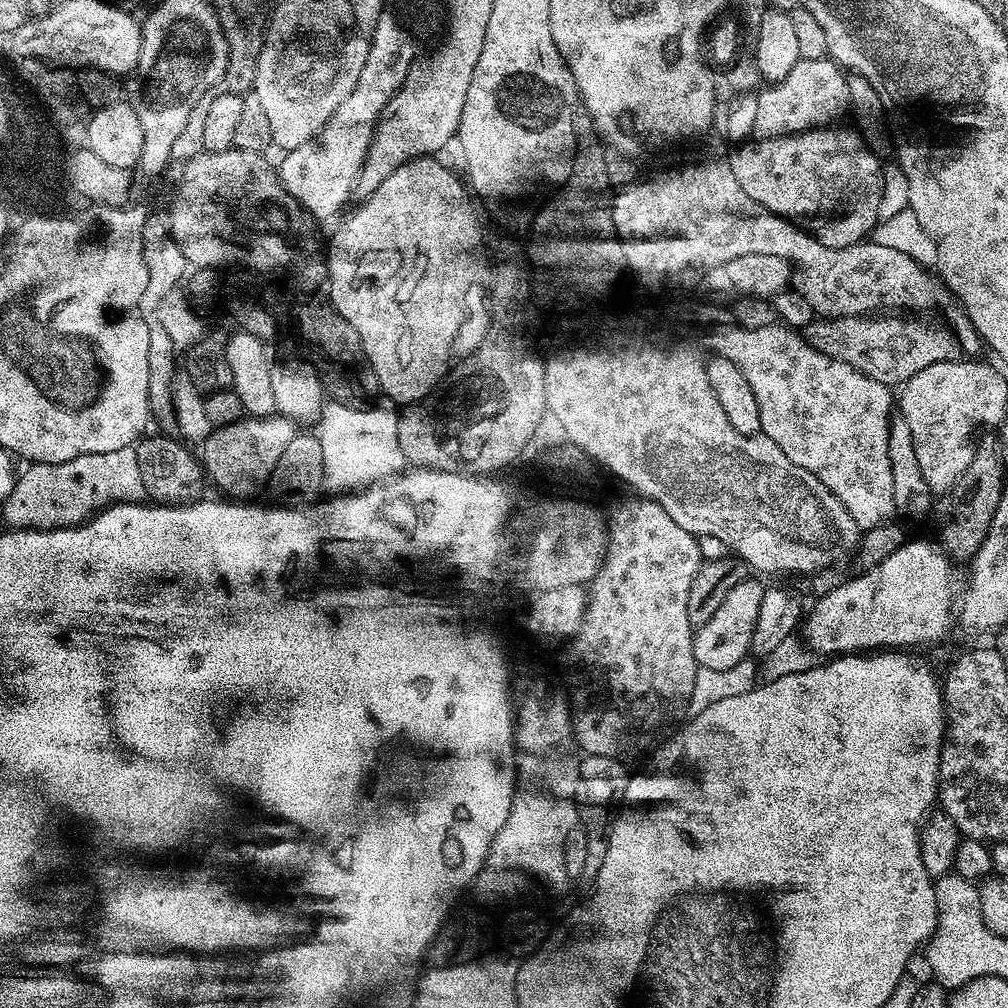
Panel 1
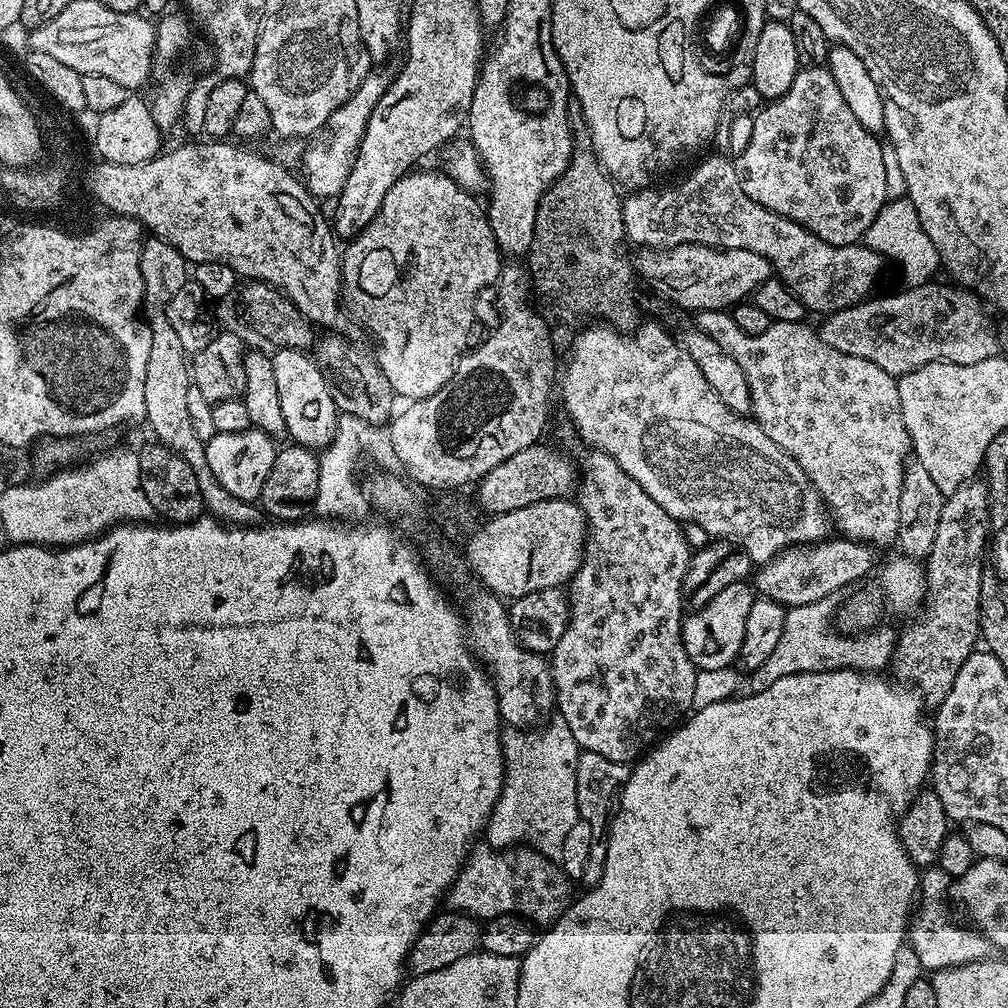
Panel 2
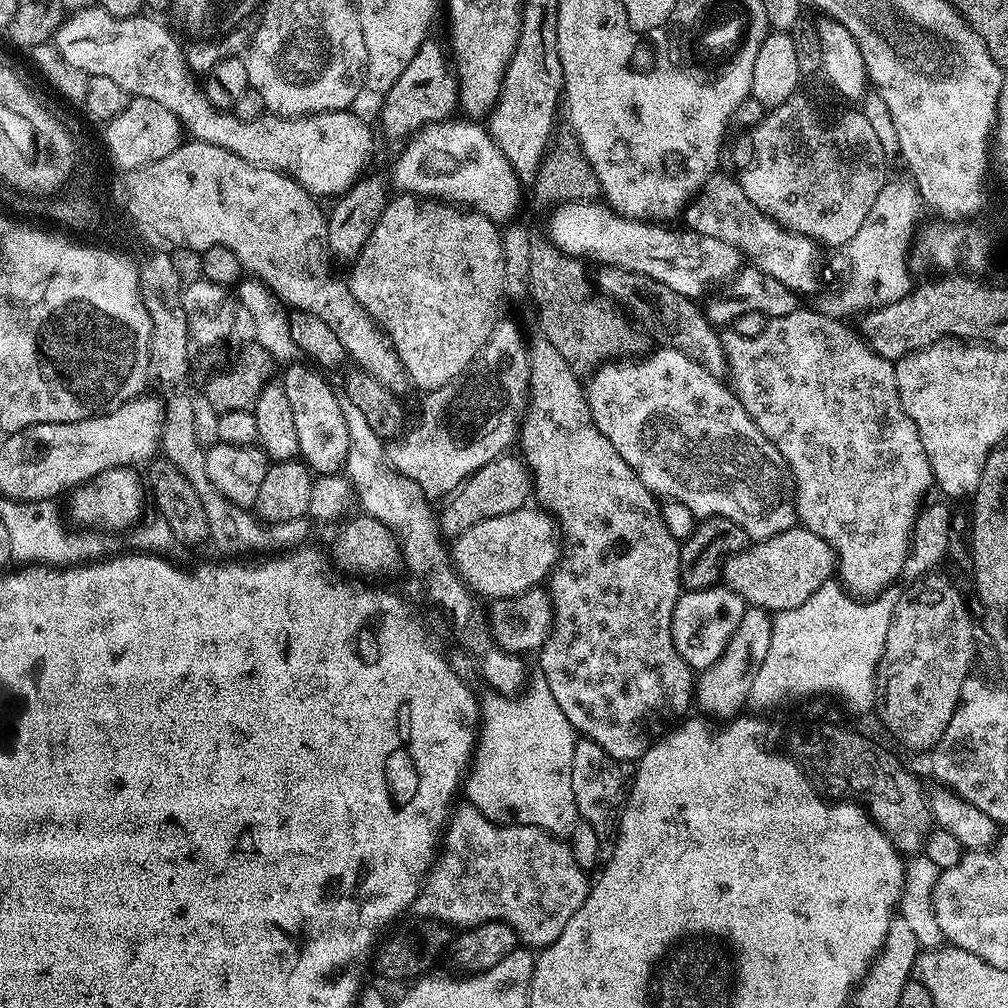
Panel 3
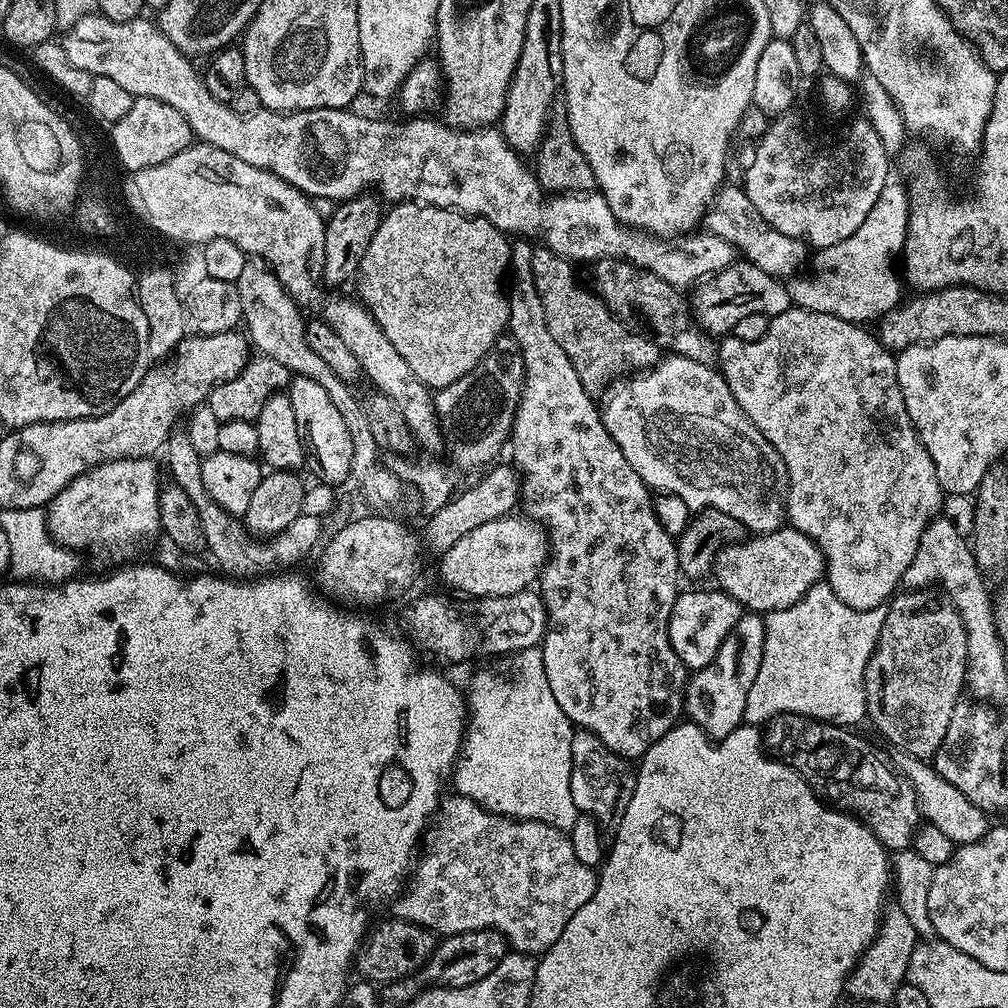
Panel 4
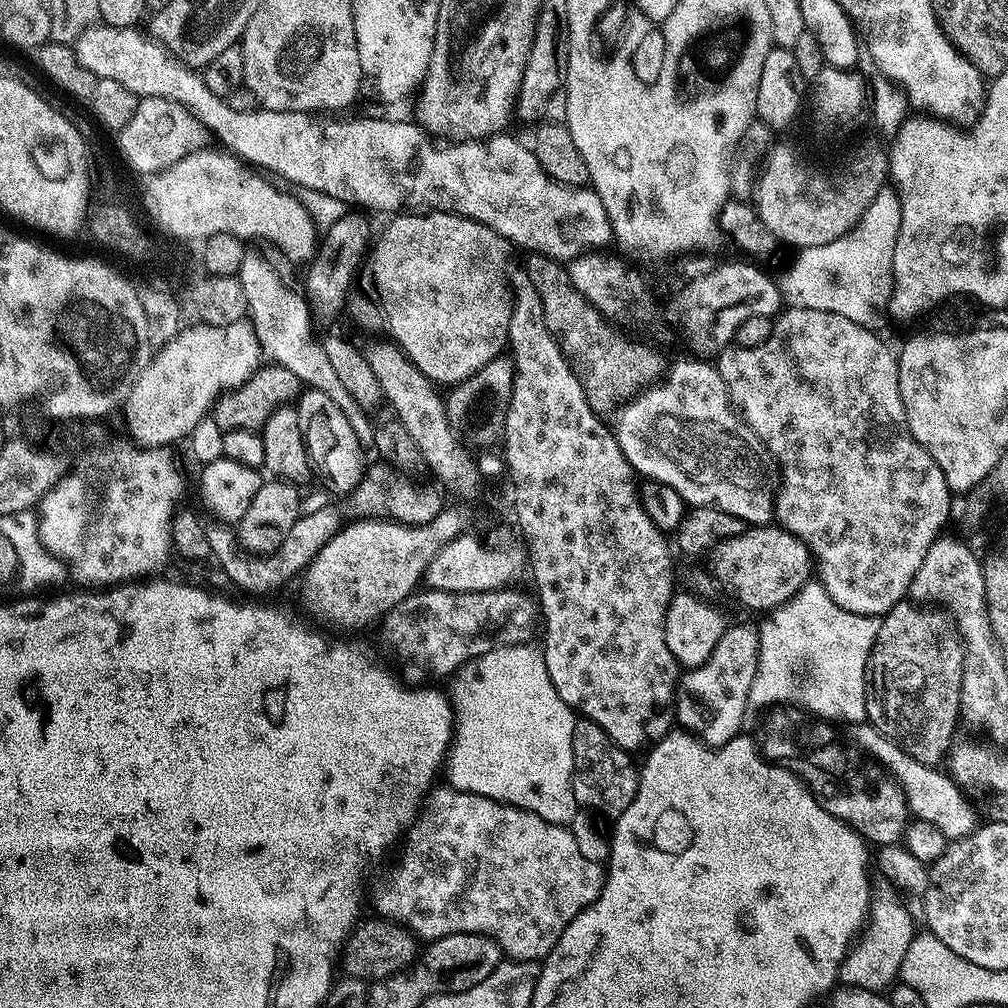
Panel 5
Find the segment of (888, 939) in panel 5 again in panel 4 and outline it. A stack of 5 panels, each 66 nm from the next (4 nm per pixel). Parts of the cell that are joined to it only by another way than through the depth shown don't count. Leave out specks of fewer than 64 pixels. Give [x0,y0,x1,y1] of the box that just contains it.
[847,906,917,1006]

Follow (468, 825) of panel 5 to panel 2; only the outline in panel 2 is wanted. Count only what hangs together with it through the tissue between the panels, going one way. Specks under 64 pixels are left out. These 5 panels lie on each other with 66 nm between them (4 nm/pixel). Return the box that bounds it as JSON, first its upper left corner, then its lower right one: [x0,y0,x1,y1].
[446,846,573,926]

